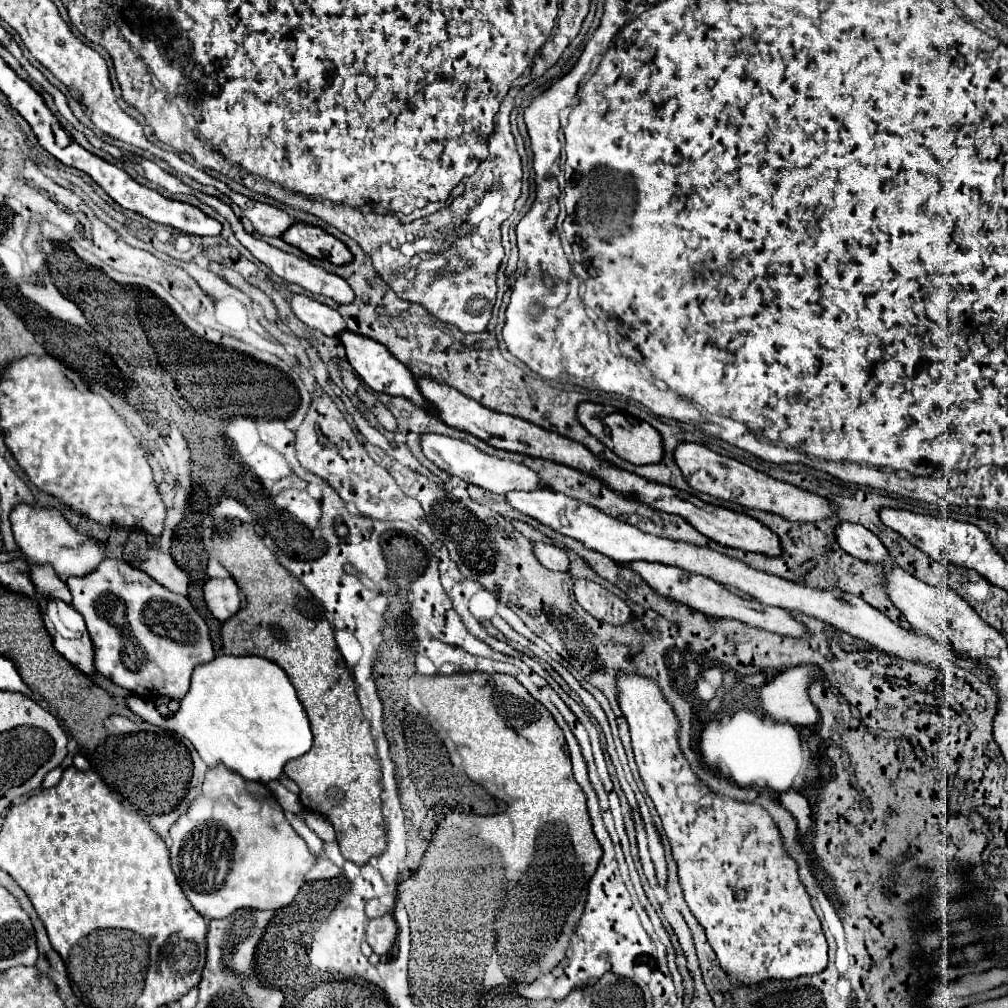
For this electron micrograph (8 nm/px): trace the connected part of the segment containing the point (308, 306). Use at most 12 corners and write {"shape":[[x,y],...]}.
{"shape":[[293,294],[291,308],[303,324],[337,336],[347,328],[337,310]]}

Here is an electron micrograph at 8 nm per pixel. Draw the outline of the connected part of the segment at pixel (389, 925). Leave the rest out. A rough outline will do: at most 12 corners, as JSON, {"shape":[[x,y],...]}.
{"shape":[[391,914],[369,920],[367,944],[375,954],[389,952],[397,938]]}

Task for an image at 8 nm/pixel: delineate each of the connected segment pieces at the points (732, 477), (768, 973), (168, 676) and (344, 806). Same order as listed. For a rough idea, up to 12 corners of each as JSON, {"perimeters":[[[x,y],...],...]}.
{"perimeters":[[[683,442],[675,462],[697,492],[789,522],[821,522],[831,500]],[[619,676],[683,898],[751,986],[823,972],[797,864],[713,794],[653,680]],[[119,558],[69,578],[97,672],[181,700],[215,658],[189,598]],[[253,524],[213,528],[247,604],[223,652],[281,666],[313,746],[287,762],[345,860],[385,848],[381,766],[321,602]]]}

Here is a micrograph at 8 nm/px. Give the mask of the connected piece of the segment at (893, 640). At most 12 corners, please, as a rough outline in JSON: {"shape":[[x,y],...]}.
{"shape":[[549,488],[507,492],[525,516],[615,562],[661,562],[815,616],[875,648],[979,674],[951,644],[865,600],[641,532]]}

